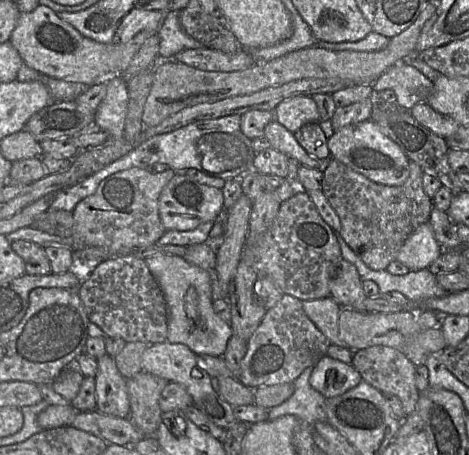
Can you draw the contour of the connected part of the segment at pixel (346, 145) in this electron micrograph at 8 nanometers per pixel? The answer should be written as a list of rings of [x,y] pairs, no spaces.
[[[370,119],[335,130],[333,135],[328,138],[327,143],[330,158],[340,161],[373,182],[388,186],[400,186],[409,176],[410,160],[408,157]]]

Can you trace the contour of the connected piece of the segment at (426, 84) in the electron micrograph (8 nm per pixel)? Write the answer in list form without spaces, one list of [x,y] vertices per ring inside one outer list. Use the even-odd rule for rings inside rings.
[[[398,62],[388,70],[386,70],[372,85],[374,91],[382,91],[385,89],[393,90],[397,96],[396,103],[407,110],[420,102],[426,102],[427,97],[433,89],[433,83],[415,67]]]

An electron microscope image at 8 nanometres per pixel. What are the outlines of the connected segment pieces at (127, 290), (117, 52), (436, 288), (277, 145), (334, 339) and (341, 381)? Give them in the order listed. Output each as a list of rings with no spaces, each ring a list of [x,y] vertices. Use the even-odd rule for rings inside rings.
[[[125,256],[125,257],[111,258],[111,259],[103,261],[102,263],[100,263],[99,265],[95,267],[95,269],[90,273],[90,275],[85,280],[82,280],[82,282],[77,288],[77,293],[84,306],[89,322],[96,324],[104,332],[105,336],[122,338],[127,343],[140,341],[140,342],[147,343],[148,345],[153,345],[156,343],[162,343],[166,341],[166,338],[167,338],[167,306],[166,306],[165,298],[163,296],[163,293],[158,283],[156,282],[155,278],[149,271],[145,263],[145,260],[143,260],[142,258],[138,258],[135,256]]]
[[[38,5],[31,12],[20,13],[9,41],[23,63],[33,70],[51,78],[90,87],[124,72],[144,42],[157,33],[144,30],[125,44],[104,44],[83,36],[49,7]]]
[[[336,230],[335,235],[342,257],[356,267],[362,280],[371,280],[377,283],[380,294],[398,291],[405,295],[408,301],[419,301],[449,294],[438,284],[436,275],[428,269],[410,270],[404,275],[395,275],[387,270],[369,268],[345,242],[340,230]]]
[[[276,119],[268,123],[264,131],[265,137],[271,147],[284,153],[289,158],[294,158],[300,165],[318,168],[321,159],[310,155],[296,140],[294,133],[285,128]]]
[[[332,297],[303,301],[302,305],[307,317],[331,344],[348,347],[339,336],[338,321],[342,307]]]
[[[325,355],[313,367],[310,385],[325,398],[339,396],[362,381],[360,373],[352,366]]]

